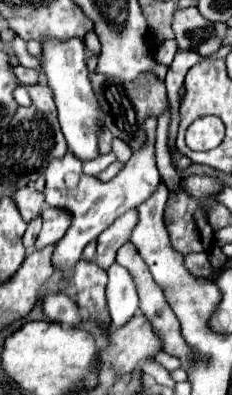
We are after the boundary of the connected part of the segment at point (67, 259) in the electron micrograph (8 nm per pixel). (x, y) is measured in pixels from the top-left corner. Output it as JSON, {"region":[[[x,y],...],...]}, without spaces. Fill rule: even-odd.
{"region":[[[148,118],[146,120],[146,132],[148,132],[148,144],[144,148],[140,148],[122,168],[122,172],[118,176],[114,176],[110,182],[100,182],[92,176],[86,176],[82,172],[82,162],[66,152],[64,158],[52,160],[46,168],[46,204],[50,206],[62,206],[66,210],[72,212],[72,223],[68,232],[64,234],[64,238],[56,244],[52,262],[56,266],[58,272],[64,274],[64,278],[68,276],[68,270],[80,260],[82,250],[88,242],[96,240],[100,236],[102,230],[106,230],[120,214],[124,214],[126,210],[136,208],[140,202],[148,200],[160,186],[160,174],[156,168],[156,160],[154,160],[154,132],[156,132],[156,118]]]}

